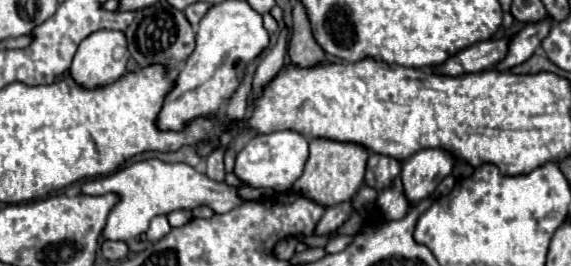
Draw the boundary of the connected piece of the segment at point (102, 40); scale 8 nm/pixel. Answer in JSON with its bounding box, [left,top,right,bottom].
[69,30,129,90]

